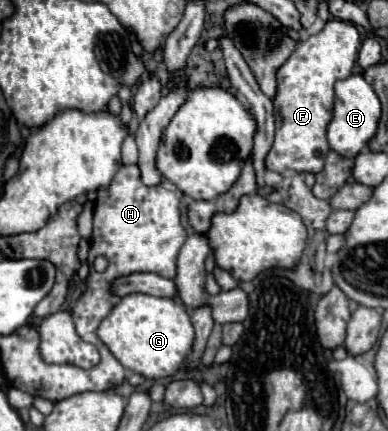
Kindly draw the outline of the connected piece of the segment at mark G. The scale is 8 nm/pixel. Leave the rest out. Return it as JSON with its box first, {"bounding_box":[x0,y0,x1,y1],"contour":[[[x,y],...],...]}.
{"bounding_box":[97,294,195,380],"contour":[[[129,294],[119,300],[107,318],[103,318],[97,336],[127,370],[149,380],[159,380],[181,370],[185,358],[191,354],[195,332],[189,312],[179,300],[155,298],[149,294]]]}

